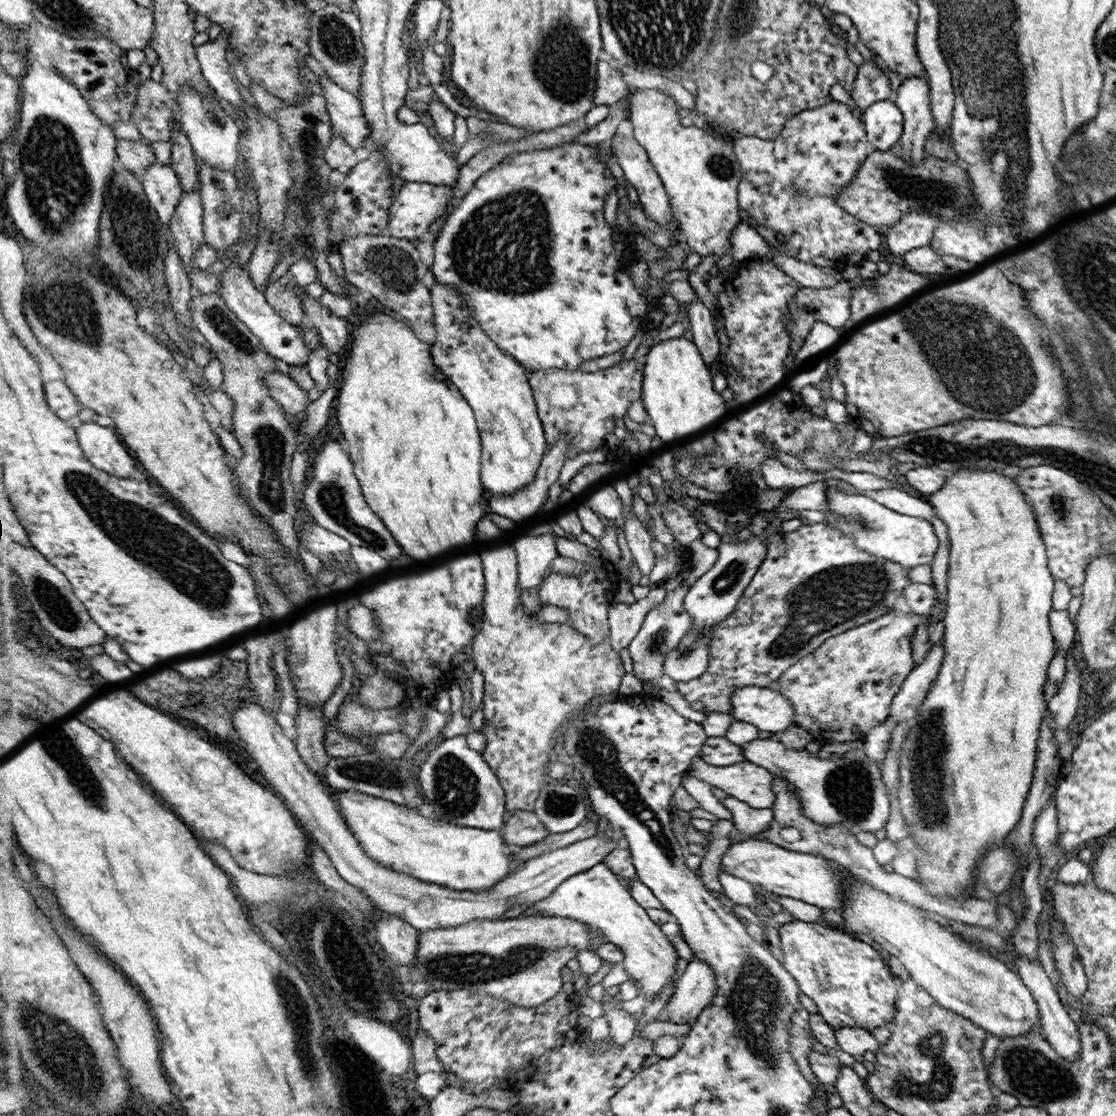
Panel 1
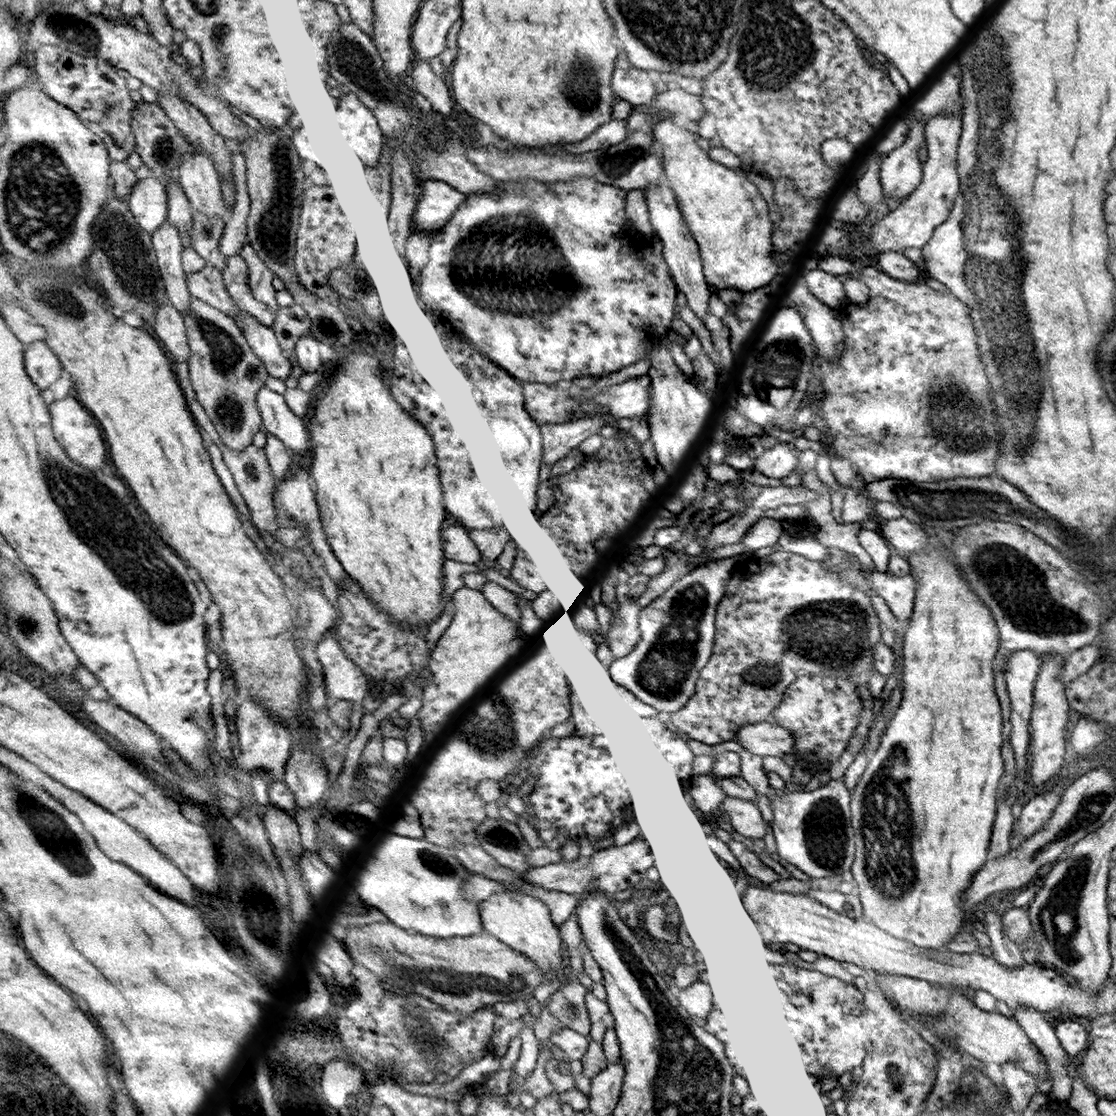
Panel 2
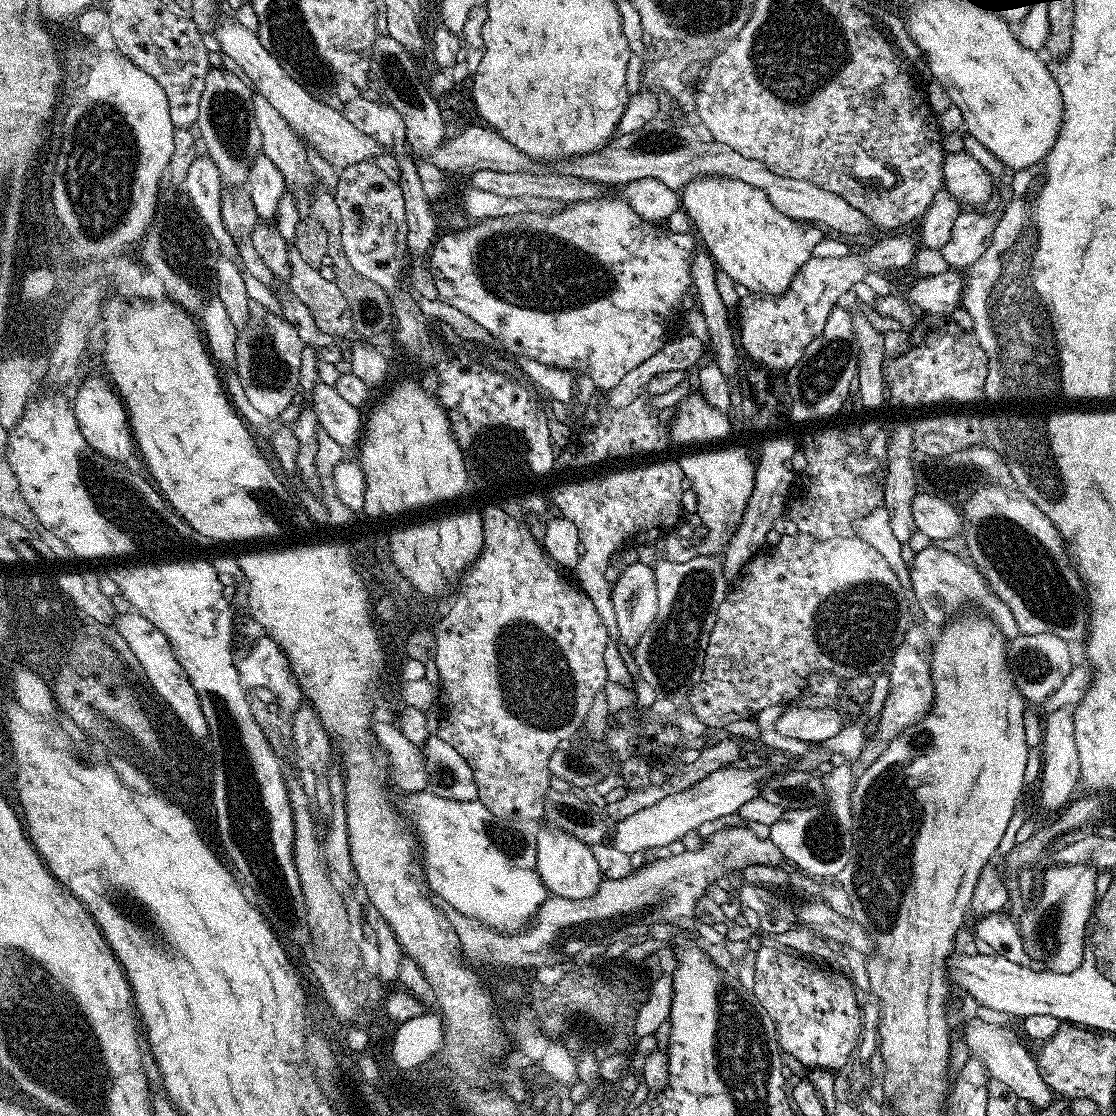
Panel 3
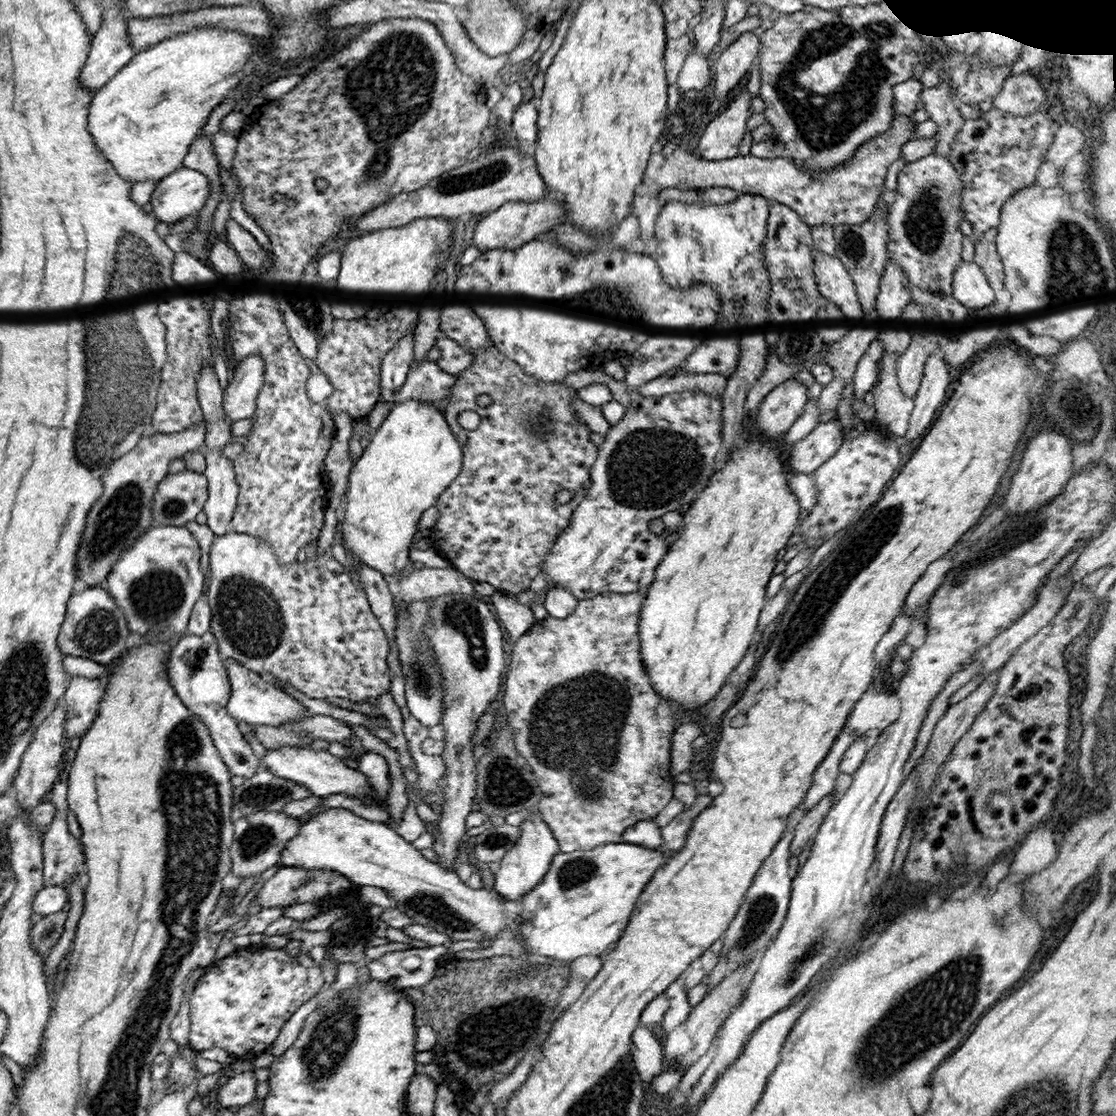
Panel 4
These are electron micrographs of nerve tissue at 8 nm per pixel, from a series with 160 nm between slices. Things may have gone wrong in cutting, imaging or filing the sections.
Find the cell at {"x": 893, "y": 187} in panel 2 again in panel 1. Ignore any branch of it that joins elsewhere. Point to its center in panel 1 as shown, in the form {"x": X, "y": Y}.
{"x": 913, "y": 99}

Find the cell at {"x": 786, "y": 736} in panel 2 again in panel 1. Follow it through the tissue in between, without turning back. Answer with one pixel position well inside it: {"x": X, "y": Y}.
{"x": 766, "y": 708}

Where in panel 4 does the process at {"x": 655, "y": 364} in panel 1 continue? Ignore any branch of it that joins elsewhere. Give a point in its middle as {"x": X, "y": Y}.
{"x": 414, "y": 453}

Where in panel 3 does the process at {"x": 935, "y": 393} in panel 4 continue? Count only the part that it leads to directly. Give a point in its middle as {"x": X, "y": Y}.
{"x": 223, "y": 331}

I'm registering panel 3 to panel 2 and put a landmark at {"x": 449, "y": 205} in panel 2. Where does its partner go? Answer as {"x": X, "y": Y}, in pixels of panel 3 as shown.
{"x": 466, "y": 198}

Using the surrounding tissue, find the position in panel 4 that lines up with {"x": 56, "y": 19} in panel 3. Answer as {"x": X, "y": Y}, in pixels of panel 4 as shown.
{"x": 1115, "y": 132}

